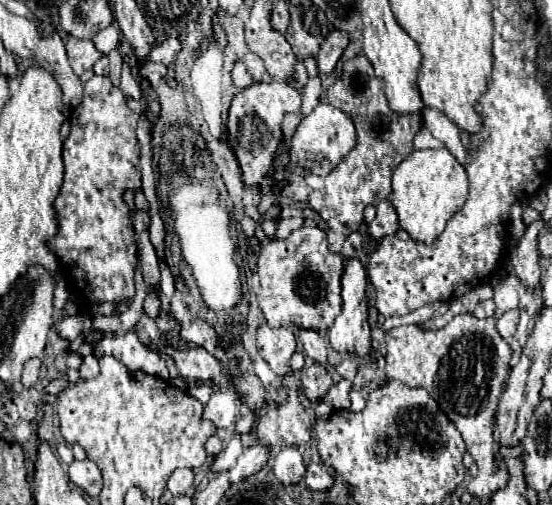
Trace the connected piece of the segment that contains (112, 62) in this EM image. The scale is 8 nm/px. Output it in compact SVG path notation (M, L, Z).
M117 48L111 50L107 54L107 58L109 58L109 78L117 86L119 84L119 78L121 78L121 62L123 62L121 56L119 56L119 50Z

